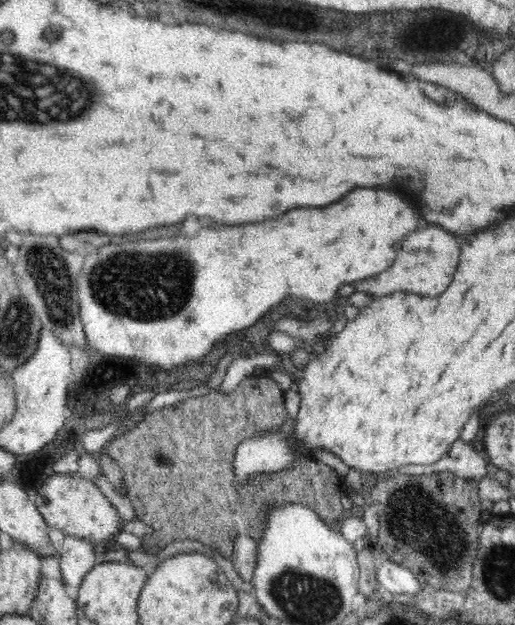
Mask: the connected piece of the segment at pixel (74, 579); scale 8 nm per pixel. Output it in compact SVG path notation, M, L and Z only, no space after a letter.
M65 536L59 549L59 563L64 583L80 587L87 572L95 565L94 543L88 539Z

